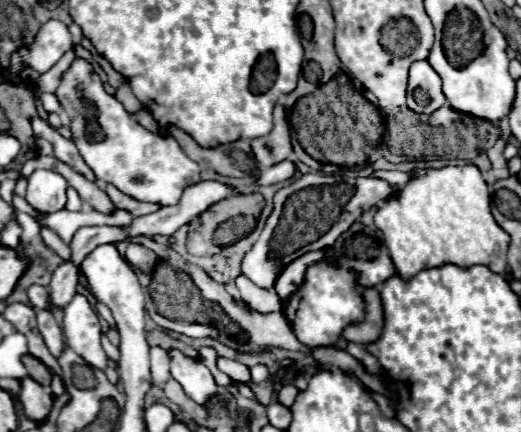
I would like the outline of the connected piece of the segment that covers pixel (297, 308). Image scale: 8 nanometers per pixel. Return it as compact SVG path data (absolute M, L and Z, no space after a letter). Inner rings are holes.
M314 264L306 272L306 284L286 300L284 314L296 334L296 338L310 346L330 346L340 338L340 332L354 316L362 316L362 304L358 304L358 296L362 296L362 288L354 288L354 276L350 272L342 272L342 268L334 268L332 264Z

